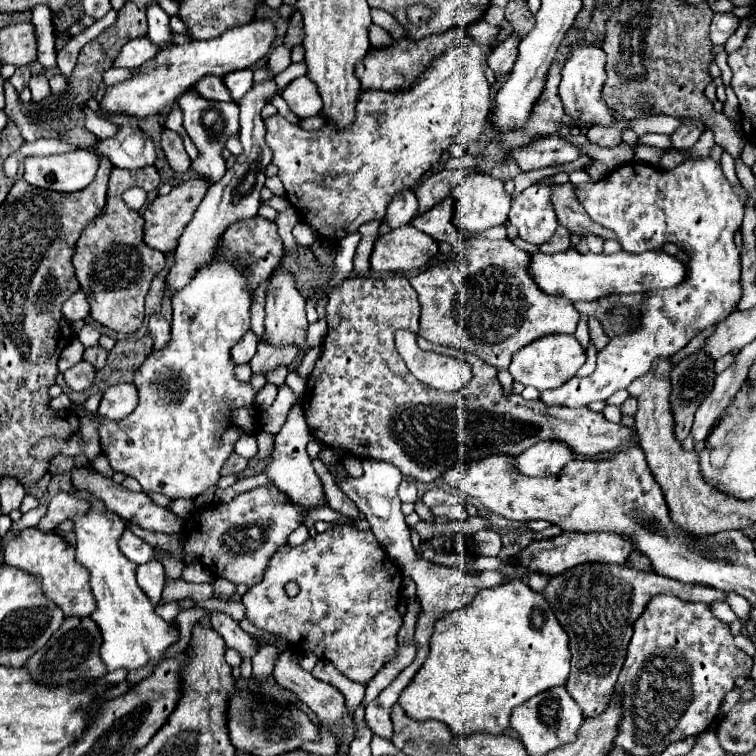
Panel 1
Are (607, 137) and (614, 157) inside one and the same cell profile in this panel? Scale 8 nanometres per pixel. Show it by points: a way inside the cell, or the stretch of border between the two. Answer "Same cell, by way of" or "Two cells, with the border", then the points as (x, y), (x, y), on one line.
Two cells, with the border (584, 132), (585, 135), (590, 139), (590, 142), (598, 144), (598, 146), (601, 146), (602, 148), (615, 148), (623, 142)

